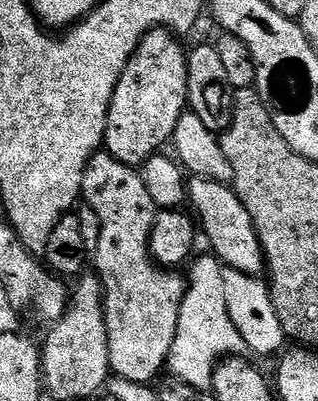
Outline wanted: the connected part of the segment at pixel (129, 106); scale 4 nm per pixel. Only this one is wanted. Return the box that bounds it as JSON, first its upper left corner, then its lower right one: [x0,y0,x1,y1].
[103,27,188,168]

